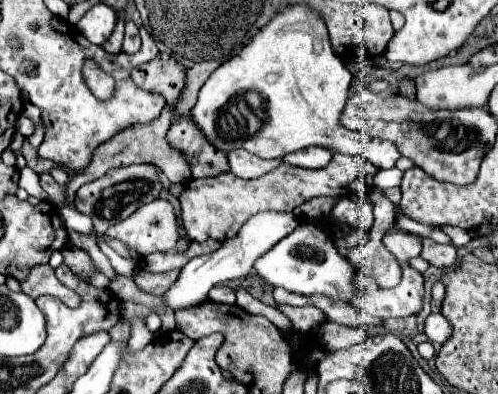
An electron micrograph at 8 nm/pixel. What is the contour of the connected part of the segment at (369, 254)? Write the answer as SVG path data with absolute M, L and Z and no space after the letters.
M374 223L368 241L350 249L348 259L355 271L370 275L372 279L376 279L376 285L386 289L396 287L396 283L400 283L402 271L398 259L384 247L382 237L384 231L380 229L380 223Z

